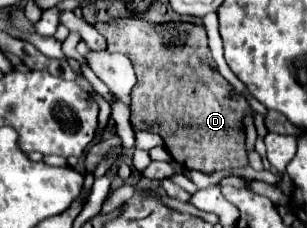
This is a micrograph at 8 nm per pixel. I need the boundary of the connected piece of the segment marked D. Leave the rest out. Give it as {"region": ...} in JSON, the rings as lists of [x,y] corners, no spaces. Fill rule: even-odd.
{"region":[[[116,19],[112,23],[98,23],[96,29],[106,37],[108,51],[126,55],[136,69],[138,83],[132,89],[132,117],[130,117],[134,129],[150,129],[154,133],[164,135],[164,147],[178,165],[186,165],[188,169],[196,169],[206,175],[248,165],[242,119],[246,113],[252,113],[252,109],[242,95],[230,93],[232,85],[220,73],[214,73],[210,69],[206,61],[208,37],[202,25],[192,23],[152,25],[140,19]]]}

